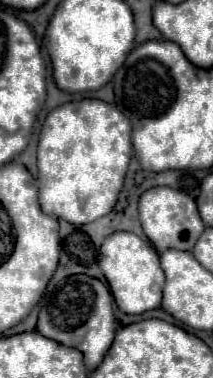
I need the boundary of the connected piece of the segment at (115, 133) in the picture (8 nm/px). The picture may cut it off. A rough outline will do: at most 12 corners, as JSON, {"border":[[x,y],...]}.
{"border":[[101,99],[53,109],[39,205],[107,215],[131,159],[129,119]]}

